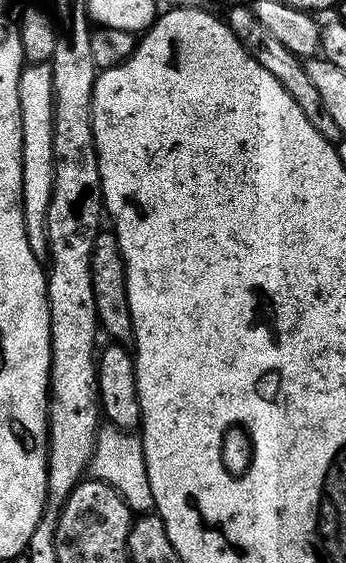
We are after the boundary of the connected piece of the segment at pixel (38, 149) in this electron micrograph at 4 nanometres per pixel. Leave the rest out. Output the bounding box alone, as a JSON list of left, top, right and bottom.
[17,63,53,257]

